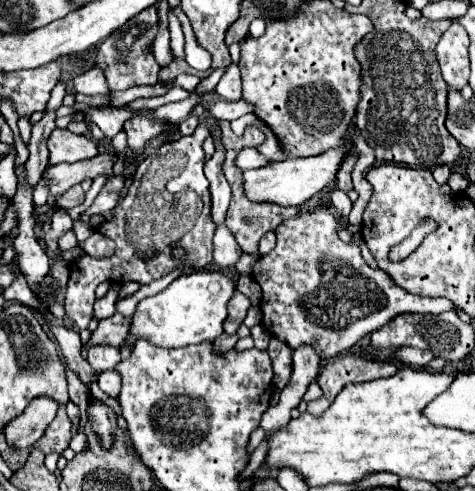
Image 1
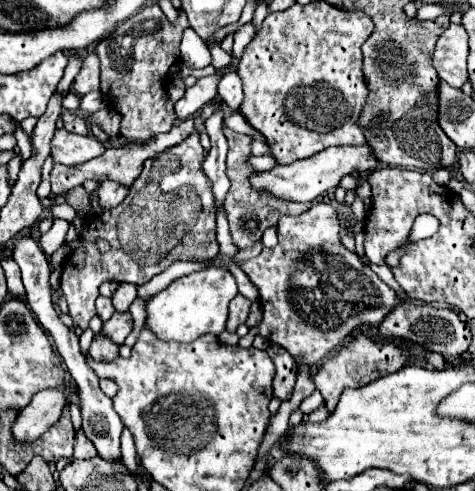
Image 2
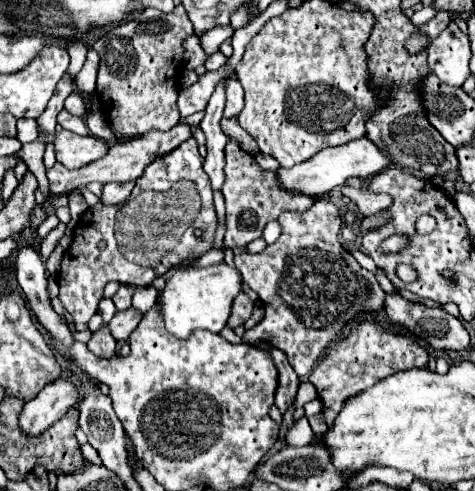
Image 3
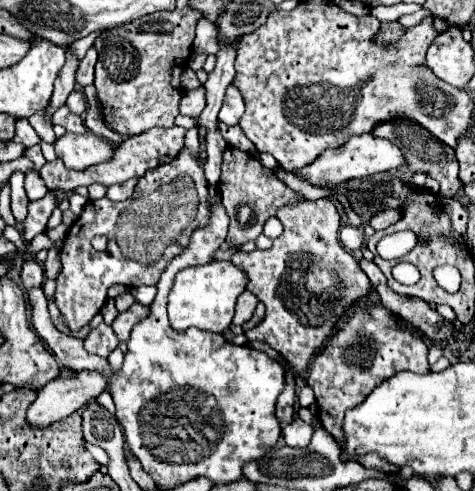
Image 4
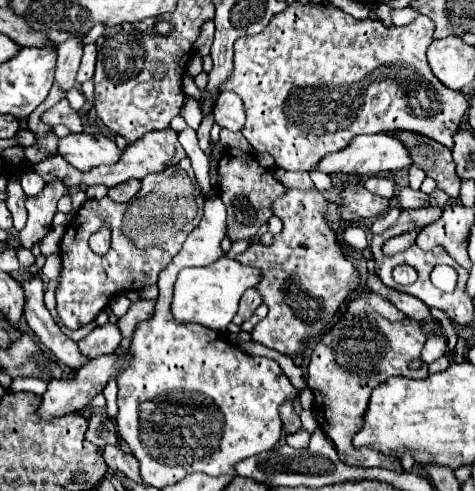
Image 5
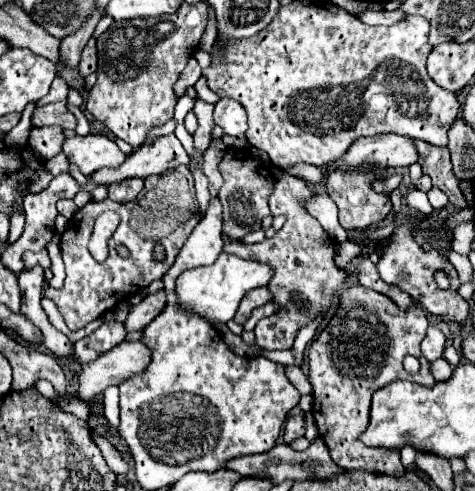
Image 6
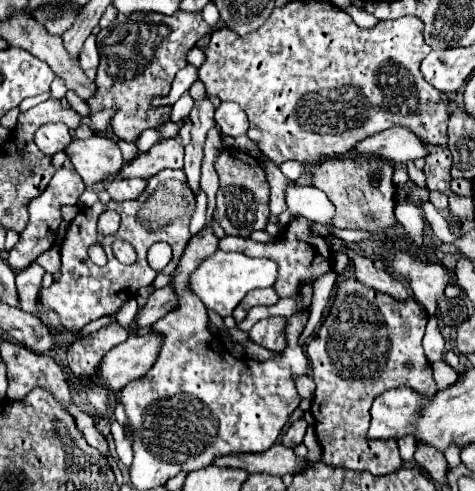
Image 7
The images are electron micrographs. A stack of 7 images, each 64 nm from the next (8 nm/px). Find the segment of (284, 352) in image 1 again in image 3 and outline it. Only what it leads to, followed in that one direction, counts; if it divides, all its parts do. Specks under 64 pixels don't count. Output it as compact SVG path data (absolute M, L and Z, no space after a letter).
M272 348L270 356L272 356L272 360L274 360L274 364L278 366L278 372L280 372L280 378L278 378L280 384L278 384L278 390L276 390L276 408L282 414L286 414L286 410L292 408L292 402L294 402L294 396L296 396L300 382L298 382L298 376L292 370L284 352L280 352L278 348Z

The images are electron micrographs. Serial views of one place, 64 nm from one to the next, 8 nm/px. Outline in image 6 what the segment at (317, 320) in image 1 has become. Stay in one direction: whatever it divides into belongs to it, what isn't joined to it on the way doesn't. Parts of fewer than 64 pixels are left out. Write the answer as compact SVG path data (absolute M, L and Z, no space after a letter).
M276 172L274 174L274 192L270 196L270 210L272 214L284 214L286 224L282 230L278 230L272 238L266 238L258 244L244 244L228 240L224 244L224 252L236 254L240 258L268 262L274 268L274 276L268 284L268 290L274 294L274 302L282 306L282 310L274 316L262 318L256 328L256 344L266 350L290 350L292 342L296 338L296 332L308 324L318 312L326 312L326 308L332 304L334 292L342 288L344 272L334 264L334 242L324 232L324 228L318 224L316 218L312 218L306 208L304 200L314 196L314 190L306 186L302 180L292 178L290 174Z

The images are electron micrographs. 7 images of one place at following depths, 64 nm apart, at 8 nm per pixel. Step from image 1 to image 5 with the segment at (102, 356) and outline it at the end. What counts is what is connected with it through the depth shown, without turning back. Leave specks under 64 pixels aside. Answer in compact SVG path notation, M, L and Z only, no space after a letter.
M104 324L104 326L94 328L86 338L82 338L78 342L78 348L86 358L96 358L96 356L114 352L120 346L120 340L122 340L122 336L120 336L118 326Z

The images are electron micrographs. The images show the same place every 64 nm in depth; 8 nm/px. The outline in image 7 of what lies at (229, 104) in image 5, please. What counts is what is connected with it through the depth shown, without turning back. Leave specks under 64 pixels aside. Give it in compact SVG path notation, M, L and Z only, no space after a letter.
M222 102L216 110L216 124L230 136L242 136L248 132L248 118L244 110L234 102Z

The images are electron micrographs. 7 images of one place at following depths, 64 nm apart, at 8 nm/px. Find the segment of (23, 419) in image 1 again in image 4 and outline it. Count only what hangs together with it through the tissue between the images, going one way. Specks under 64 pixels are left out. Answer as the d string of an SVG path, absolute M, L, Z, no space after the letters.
M84 370L84 372L78 372L74 376L68 376L68 378L62 378L58 376L56 380L48 382L40 392L38 392L38 398L36 402L28 408L28 422L38 428L44 428L44 426L50 426L52 422L56 420L64 420L66 416L70 416L72 412L84 408L88 402L96 400L96 396L100 392L104 392L106 388L106 376L102 372L96 372L96 370Z

